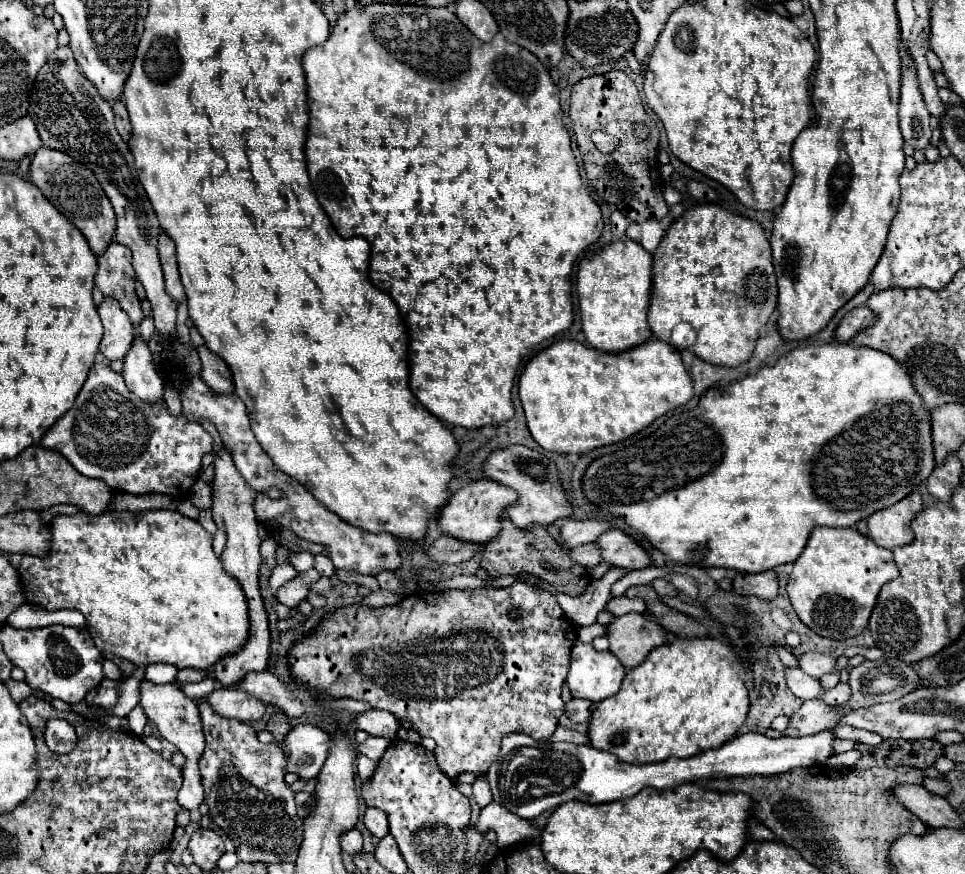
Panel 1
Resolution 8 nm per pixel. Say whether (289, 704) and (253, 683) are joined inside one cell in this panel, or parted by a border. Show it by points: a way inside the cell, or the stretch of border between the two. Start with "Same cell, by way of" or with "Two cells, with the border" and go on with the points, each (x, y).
Same cell, by way of (267, 680)

